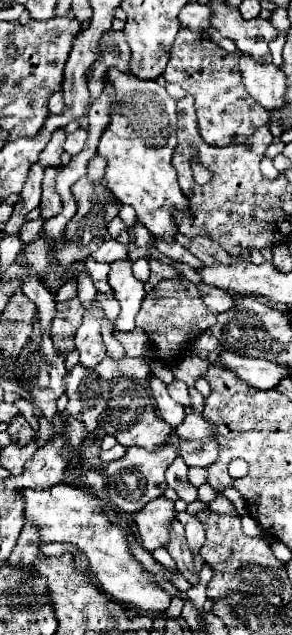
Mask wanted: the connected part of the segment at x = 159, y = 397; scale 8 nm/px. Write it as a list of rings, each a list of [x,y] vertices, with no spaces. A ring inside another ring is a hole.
[[[150,375],[148,381],[150,381],[150,389],[152,389],[152,395],[154,395],[154,401],[156,401],[158,415],[176,429],[182,423],[182,419],[184,419],[184,407],[170,397],[168,385],[162,383],[156,375]]]

